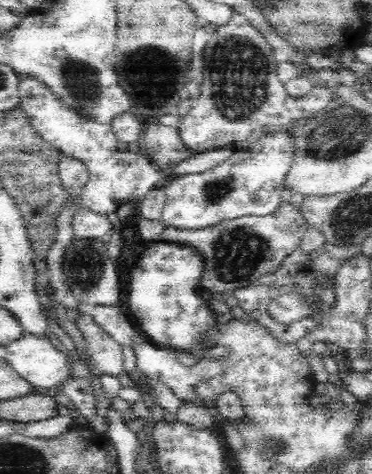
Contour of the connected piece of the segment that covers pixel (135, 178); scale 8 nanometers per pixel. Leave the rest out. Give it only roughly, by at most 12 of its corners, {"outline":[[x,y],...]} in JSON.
{"outline":[[36,80],[18,105],[45,141],[88,168],[80,204],[139,202],[163,176],[117,151],[109,124],[63,108]]}

